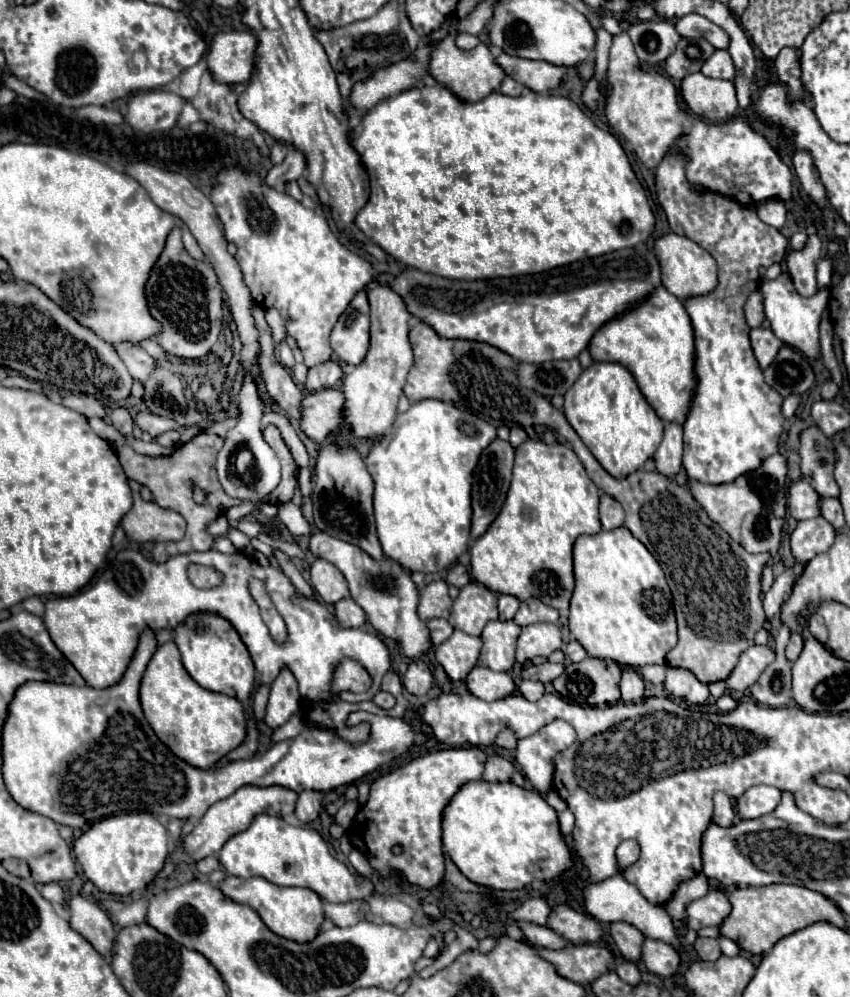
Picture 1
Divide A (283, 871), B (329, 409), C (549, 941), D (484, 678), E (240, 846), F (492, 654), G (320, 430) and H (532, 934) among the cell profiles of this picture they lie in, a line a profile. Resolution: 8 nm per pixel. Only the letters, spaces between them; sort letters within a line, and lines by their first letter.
A E
B G
C H
D
F

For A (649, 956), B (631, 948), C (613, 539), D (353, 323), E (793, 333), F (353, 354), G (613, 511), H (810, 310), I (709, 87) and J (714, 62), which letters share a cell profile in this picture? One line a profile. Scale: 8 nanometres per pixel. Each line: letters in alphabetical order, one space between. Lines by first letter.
A
B
C
D F
E H
G
I
J

